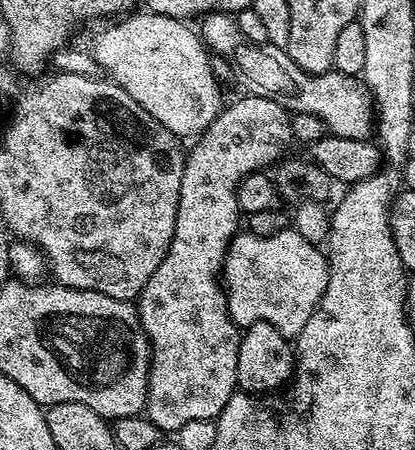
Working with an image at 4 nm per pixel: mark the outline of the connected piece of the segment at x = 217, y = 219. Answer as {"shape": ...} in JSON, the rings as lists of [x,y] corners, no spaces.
{"shape":[[[278,105],[266,109],[268,111],[220,110],[219,116],[192,142],[195,144],[191,151],[189,147],[183,161],[177,221],[169,253],[165,261],[157,265],[157,273],[145,281],[143,292],[137,297],[139,324],[151,343],[145,418],[153,421],[153,425],[157,425],[163,433],[179,431],[186,423],[218,419],[229,397],[237,391],[237,353],[241,331],[227,314],[227,296],[221,282],[227,247],[241,227],[241,212],[235,190],[246,175],[278,164],[284,158],[283,150],[293,143],[291,115]]]}

